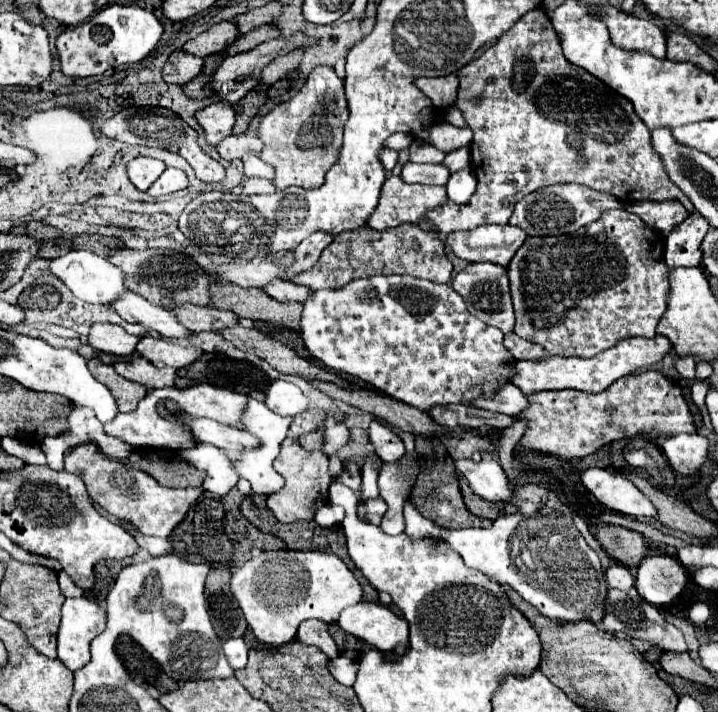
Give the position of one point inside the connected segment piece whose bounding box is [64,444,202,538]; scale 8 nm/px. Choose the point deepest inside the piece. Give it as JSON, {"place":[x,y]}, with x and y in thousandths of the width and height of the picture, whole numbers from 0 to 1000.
{"place":[182,695]}

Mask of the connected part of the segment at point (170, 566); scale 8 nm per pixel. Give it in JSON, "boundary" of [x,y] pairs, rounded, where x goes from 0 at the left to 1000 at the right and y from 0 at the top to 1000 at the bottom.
{"boundary":[[[231,778],[231,781],[223,781],[223,784],[209,784],[209,787],[198,789],[198,792],[175,795],[175,798],[164,806],[159,826],[153,829],[153,834],[150,834],[150,840],[148,840],[148,848],[150,848],[150,854],[148,854],[148,860],[150,860],[150,879],[148,879],[148,885],[150,885],[150,893],[170,893],[170,890],[175,890],[175,893],[192,899],[192,904],[198,904],[198,910],[201,910],[203,916],[209,916],[212,924],[214,924],[220,933],[226,933],[228,944],[231,944],[237,952],[242,952],[245,958],[248,958],[248,955],[312,952],[315,947],[306,947],[306,941],[304,941],[304,935],[315,935],[315,933],[306,933],[306,927],[312,924],[309,902],[306,902],[306,896],[301,893],[301,888],[298,888],[298,882],[295,882],[290,857],[287,857],[287,843],[284,843],[284,815],[287,815],[287,806],[290,806],[290,803],[292,803],[292,792],[267,792],[267,789],[253,787],[253,784],[245,781],[245,778]]]}

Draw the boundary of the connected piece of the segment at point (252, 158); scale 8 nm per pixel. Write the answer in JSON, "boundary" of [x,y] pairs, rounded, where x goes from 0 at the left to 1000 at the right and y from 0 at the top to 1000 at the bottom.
{"boundary":[[[348,216],[340,222],[340,244],[343,247],[359,247],[359,250],[382,250],[382,236],[376,230],[370,230],[362,219]]]}

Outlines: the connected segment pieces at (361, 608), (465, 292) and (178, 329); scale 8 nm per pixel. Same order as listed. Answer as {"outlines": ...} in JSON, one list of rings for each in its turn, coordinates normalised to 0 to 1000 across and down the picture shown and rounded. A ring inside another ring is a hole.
{"outlines":[[[[499,846],[482,857],[476,857],[474,862],[474,871],[471,871],[471,879],[513,902],[515,907],[524,907],[529,916],[554,916],[554,919],[563,919],[565,910],[568,910],[568,874],[557,865],[552,865],[543,854],[532,851],[532,848],[515,848],[515,846]]],[[[666,368],[652,371],[643,382],[635,385],[630,393],[630,404],[643,413],[652,435],[669,447],[671,452],[696,461],[699,466],[716,463],[716,438],[713,438],[713,421],[710,421],[710,402],[708,402],[708,385],[702,374],[691,374],[682,368]]],[[[175,410],[173,419],[162,421],[156,427],[156,433],[175,449],[175,452],[187,452],[187,455],[198,455],[203,461],[217,463],[220,469],[231,472],[231,475],[265,475],[267,466],[262,466],[248,449],[245,444],[240,444],[237,435],[231,433],[220,433],[214,427],[209,427],[203,419],[187,413],[187,410]]]]}

